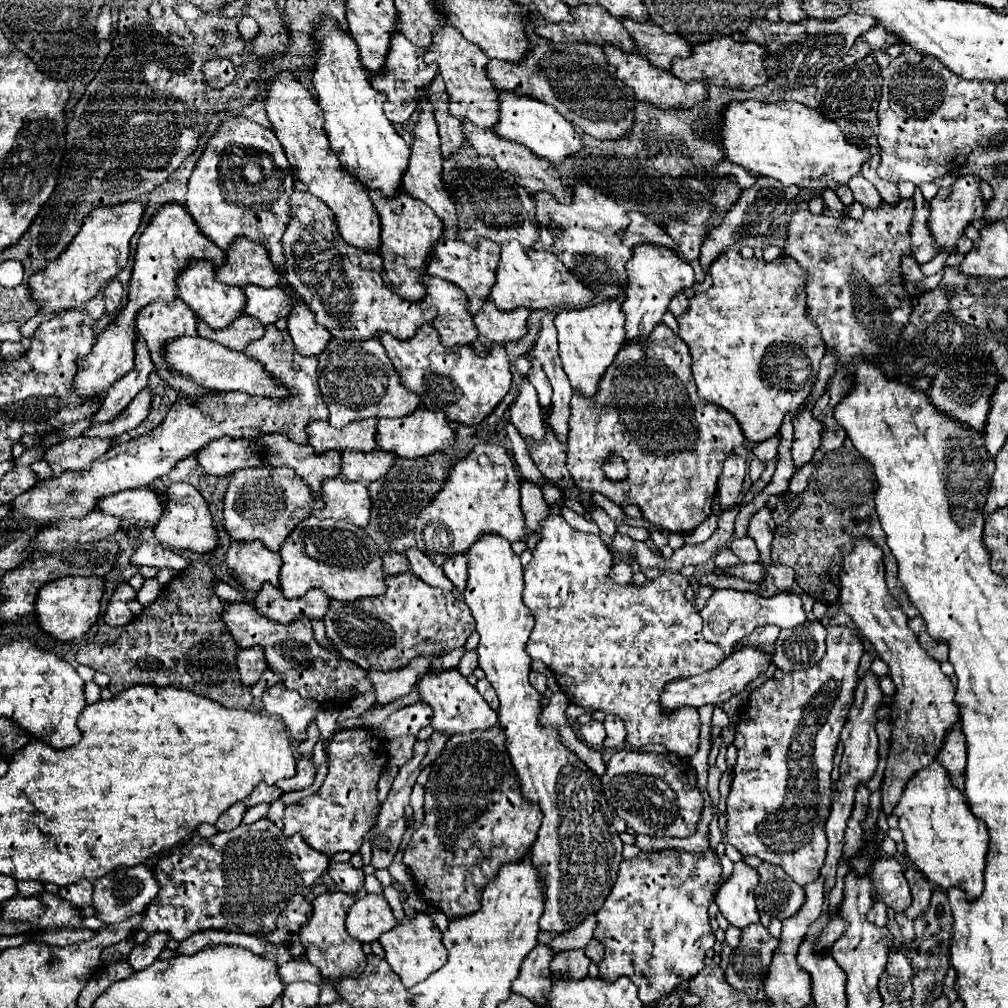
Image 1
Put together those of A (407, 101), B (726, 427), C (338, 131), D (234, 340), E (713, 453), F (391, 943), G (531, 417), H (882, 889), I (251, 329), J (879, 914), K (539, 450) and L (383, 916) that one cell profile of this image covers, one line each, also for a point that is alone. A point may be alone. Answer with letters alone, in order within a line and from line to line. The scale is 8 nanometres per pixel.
A
B E
C
D I
F
G
H
J
K
L

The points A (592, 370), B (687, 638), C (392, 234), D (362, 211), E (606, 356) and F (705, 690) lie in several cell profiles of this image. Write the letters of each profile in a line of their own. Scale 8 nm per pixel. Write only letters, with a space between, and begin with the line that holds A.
A E
B
C
D
F

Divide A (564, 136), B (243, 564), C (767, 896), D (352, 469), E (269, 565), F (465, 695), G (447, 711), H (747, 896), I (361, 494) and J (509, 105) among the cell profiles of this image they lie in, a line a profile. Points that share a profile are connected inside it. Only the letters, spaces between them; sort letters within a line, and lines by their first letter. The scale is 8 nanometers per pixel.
A J
B E
C
D
F G
H
I

